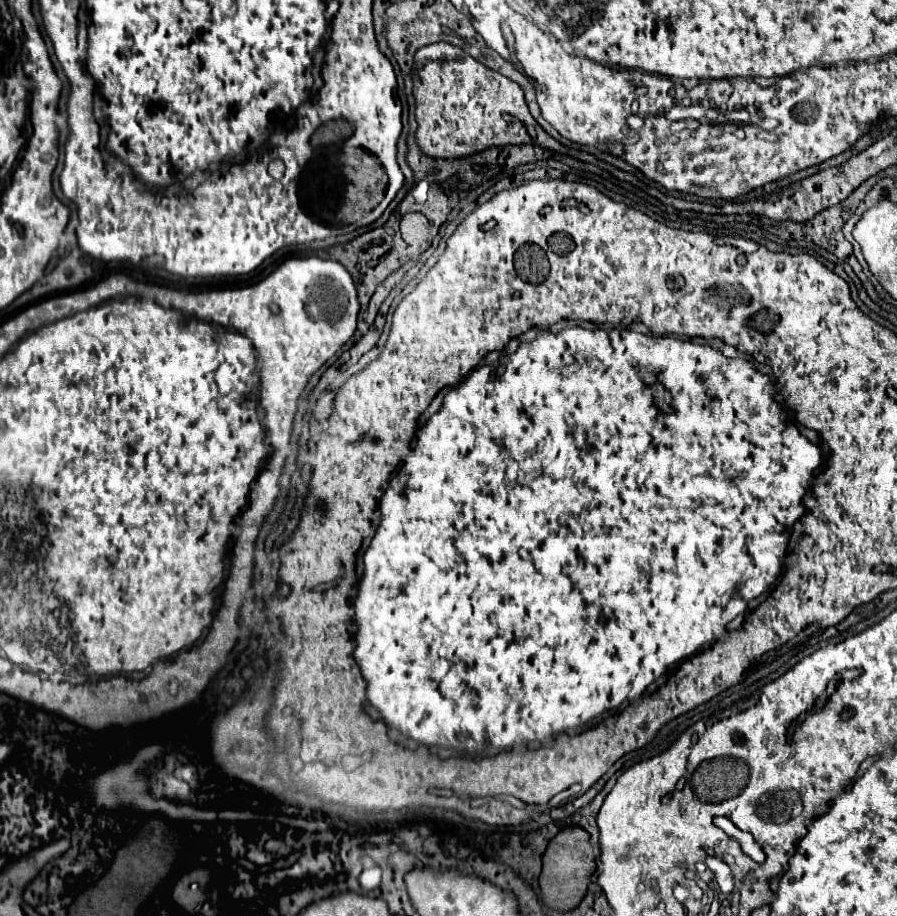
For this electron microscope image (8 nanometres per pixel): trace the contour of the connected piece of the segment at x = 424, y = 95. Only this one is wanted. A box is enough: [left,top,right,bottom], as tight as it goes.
[413,43,537,159]

